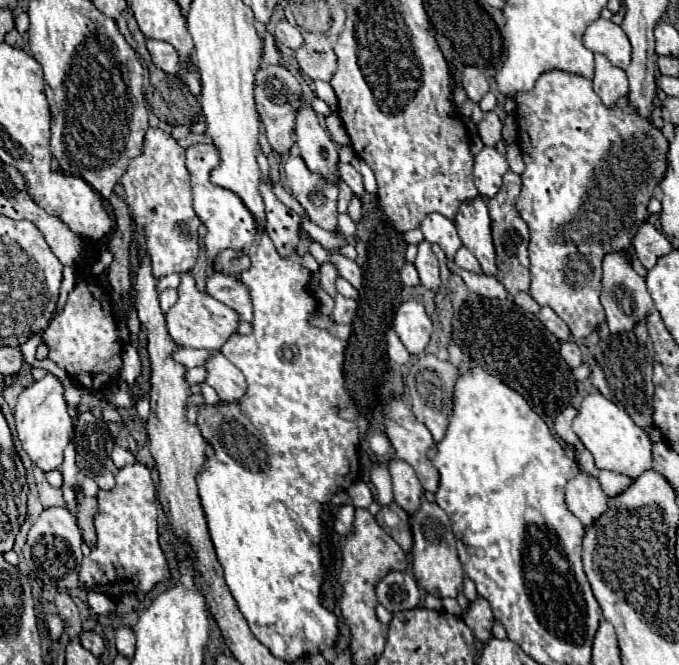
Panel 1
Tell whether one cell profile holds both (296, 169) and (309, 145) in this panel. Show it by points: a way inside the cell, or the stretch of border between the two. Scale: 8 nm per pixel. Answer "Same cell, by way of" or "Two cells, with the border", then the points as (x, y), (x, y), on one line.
Two cells, with the border (297, 153), (304, 159), (306, 166), (308, 166), (308, 168), (312, 170), (312, 172), (316, 172), (317, 175), (323, 176), (325, 179), (335, 182)

